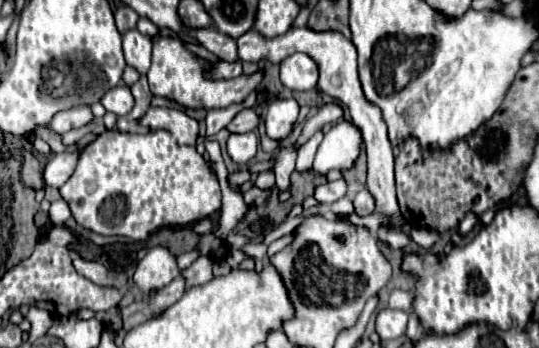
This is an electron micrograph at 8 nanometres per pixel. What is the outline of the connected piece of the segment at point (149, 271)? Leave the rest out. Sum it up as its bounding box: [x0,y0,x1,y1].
[133,247,181,295]

